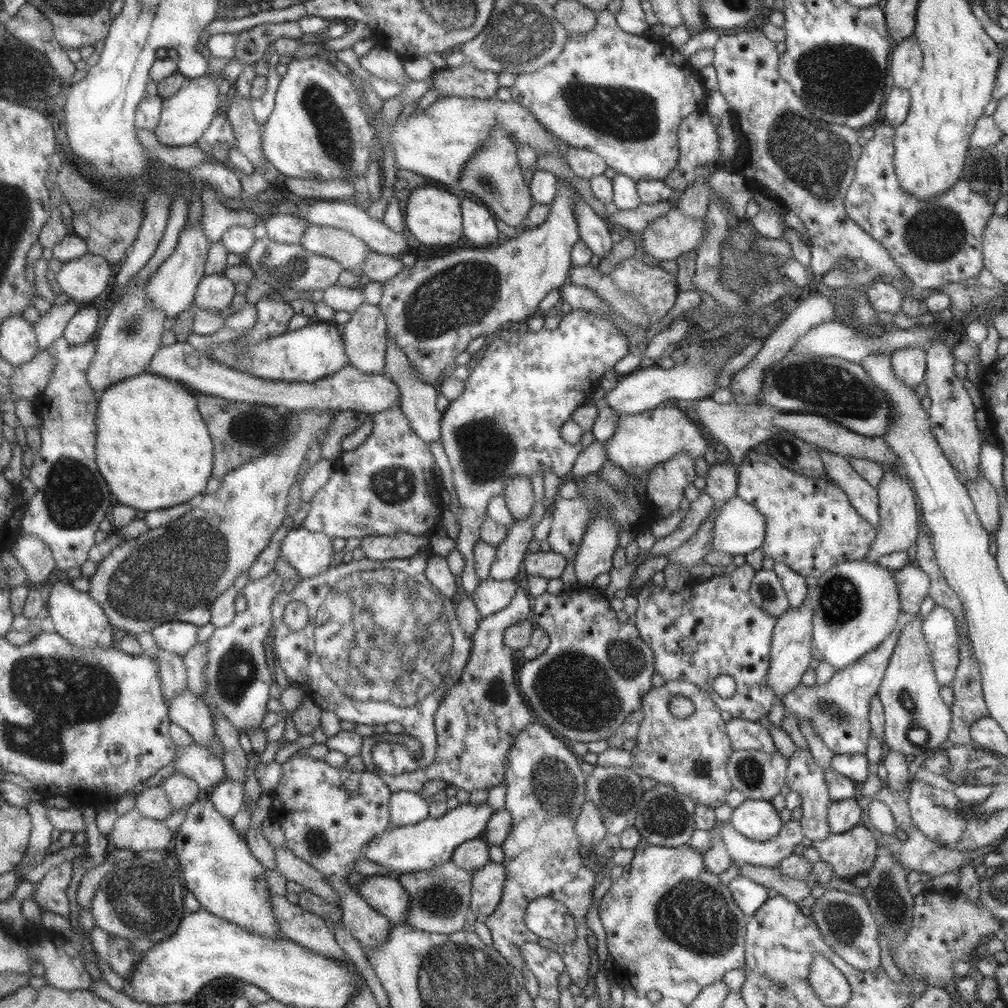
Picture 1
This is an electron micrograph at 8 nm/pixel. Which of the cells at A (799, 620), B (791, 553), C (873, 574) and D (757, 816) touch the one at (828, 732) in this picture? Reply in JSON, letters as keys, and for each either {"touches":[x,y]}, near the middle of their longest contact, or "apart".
{"A":{"touches":[788,691]},"B":"apart","C":{"touches":[867,651]},"D":"apart"}

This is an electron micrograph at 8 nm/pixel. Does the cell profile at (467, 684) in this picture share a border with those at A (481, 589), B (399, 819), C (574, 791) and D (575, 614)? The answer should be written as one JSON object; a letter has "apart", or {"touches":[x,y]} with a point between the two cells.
{"A":{"touches":[502,607]},"B":{"touches":[404,789]},"C":{"touches":[510,745]},"D":{"touches":[525,700]}}

